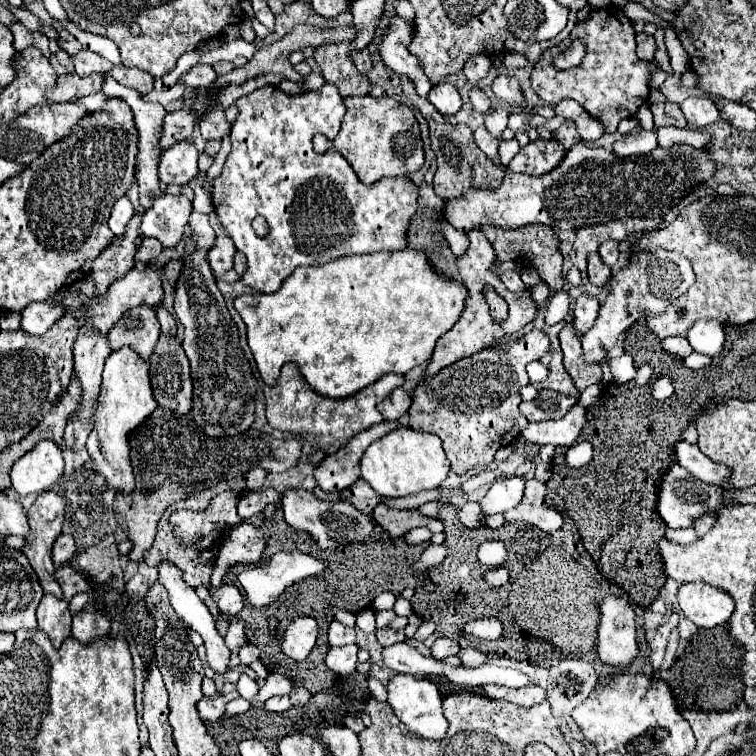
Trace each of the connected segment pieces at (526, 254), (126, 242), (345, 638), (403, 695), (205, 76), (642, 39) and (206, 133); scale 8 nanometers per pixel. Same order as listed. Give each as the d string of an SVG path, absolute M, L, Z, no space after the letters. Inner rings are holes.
M530 225L530 227L518 227L514 231L498 231L498 227L480 227L480 231L486 235L490 245L494 247L496 259L500 261L516 261L524 269L536 269L542 281L552 291L562 291L564 277L562 277L562 253L558 249L558 239L550 227L542 225Z
M134 213L134 219L126 225L126 235L114 237L110 247L98 255L98 259L92 263L92 279L96 285L96 295L104 295L108 285L116 279L124 277L134 267L134 253L136 253L136 237L140 229L142 215Z
M332 621L330 623L330 629L328 629L328 643L330 645L350 645L350 643L356 643L356 631L352 627L346 627L338 621Z
M394 675L388 683L388 703L394 709L396 717L416 735L424 739L442 739L448 731L448 723L442 711L442 695L428 677L412 675Z
M194 65L188 73L184 73L178 83L184 87L192 87L192 89L202 89L208 87L212 81L216 79L216 73L210 65Z
M638 33L636 35L636 53L642 61L652 61L654 57L654 51L656 51L656 43L654 43L654 37L646 35L646 33Z
M208 107L208 111L200 117L199 128L206 141L222 139L230 133L230 123L226 121L226 113L222 107Z

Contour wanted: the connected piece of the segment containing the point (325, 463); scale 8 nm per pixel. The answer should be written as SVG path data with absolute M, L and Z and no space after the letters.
M382 421L374 427L368 427L366 431L358 433L346 447L342 447L334 455L326 455L314 469L316 483L320 485L322 491L332 493L332 491L344 491L350 487L350 483L358 481L360 477L360 457L364 449L376 441L378 437L400 429L402 425L398 421Z

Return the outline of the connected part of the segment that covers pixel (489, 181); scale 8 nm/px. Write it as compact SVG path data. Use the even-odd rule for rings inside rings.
M402 79L402 91L404 95L410 99L410 103L420 109L420 113L424 115L424 119L430 125L430 141L432 141L432 151L436 155L438 161L438 169L434 175L434 191L438 197L442 197L444 201L450 199L460 199L468 187L478 187L478 189L494 189L502 185L504 179L504 169L496 167L476 145L474 141L474 133L468 125L450 125L448 121L444 121L444 117L438 113L438 109L424 97L420 97L414 91L414 85L406 79Z

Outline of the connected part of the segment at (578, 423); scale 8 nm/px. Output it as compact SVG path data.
M574 405L566 417L558 421L542 421L542 423L528 423L528 427L522 431L524 439L534 441L538 445L572 445L576 437L580 435L580 429L584 427L584 409L580 405Z

